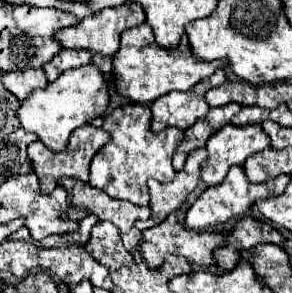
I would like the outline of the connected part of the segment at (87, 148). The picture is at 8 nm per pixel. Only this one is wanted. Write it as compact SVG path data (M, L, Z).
M83 125L83 127L79 127L79 129L75 129L75 131L71 133L69 143L67 143L65 151L61 151L61 153L53 153L53 151L49 151L41 141L33 141L33 143L29 145L29 149L27 149L27 155L29 155L29 161L31 161L31 165L33 165L33 171L39 175L39 183L41 183L43 195L51 193L51 191L57 187L59 177L63 177L63 175L67 175L67 177L77 177L77 179L81 179L83 183L87 183L87 181L89 181L89 163L91 163L93 155L95 155L109 139L111 139L109 133L105 133L103 129L97 129L97 127L93 127L93 125Z

